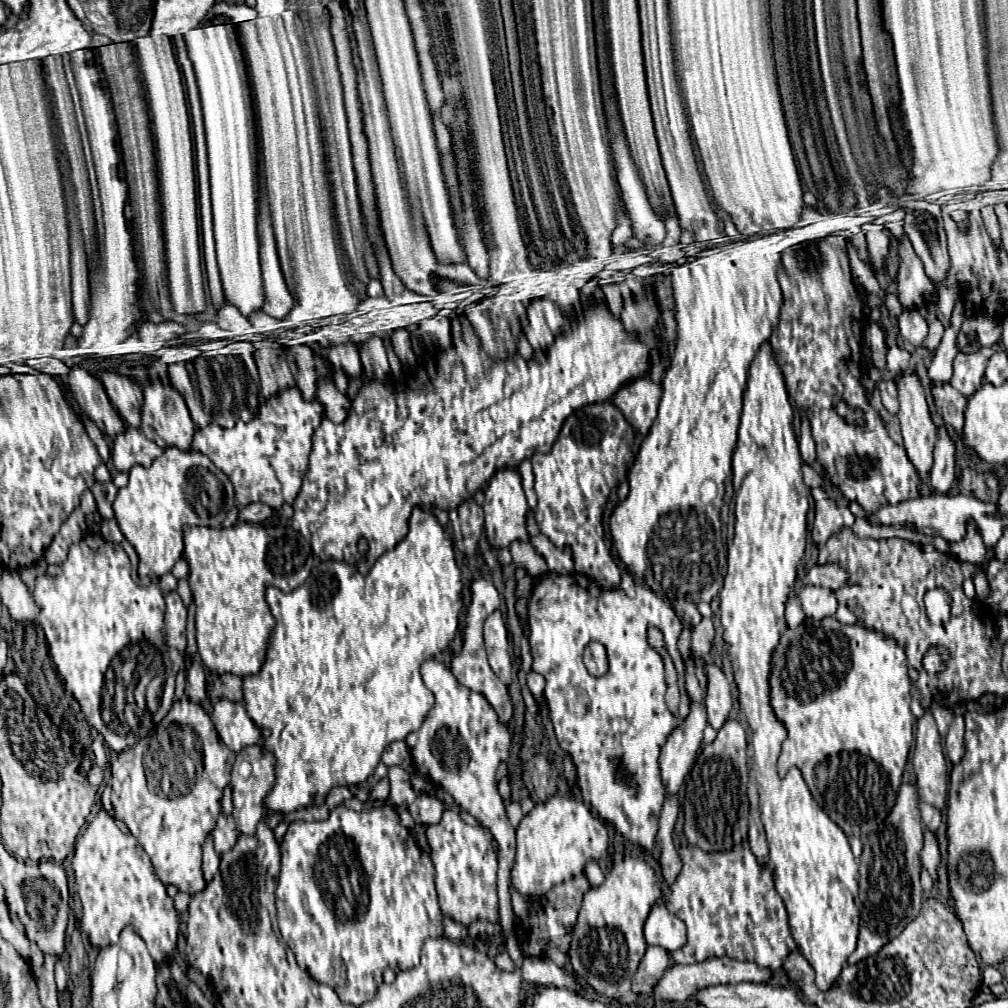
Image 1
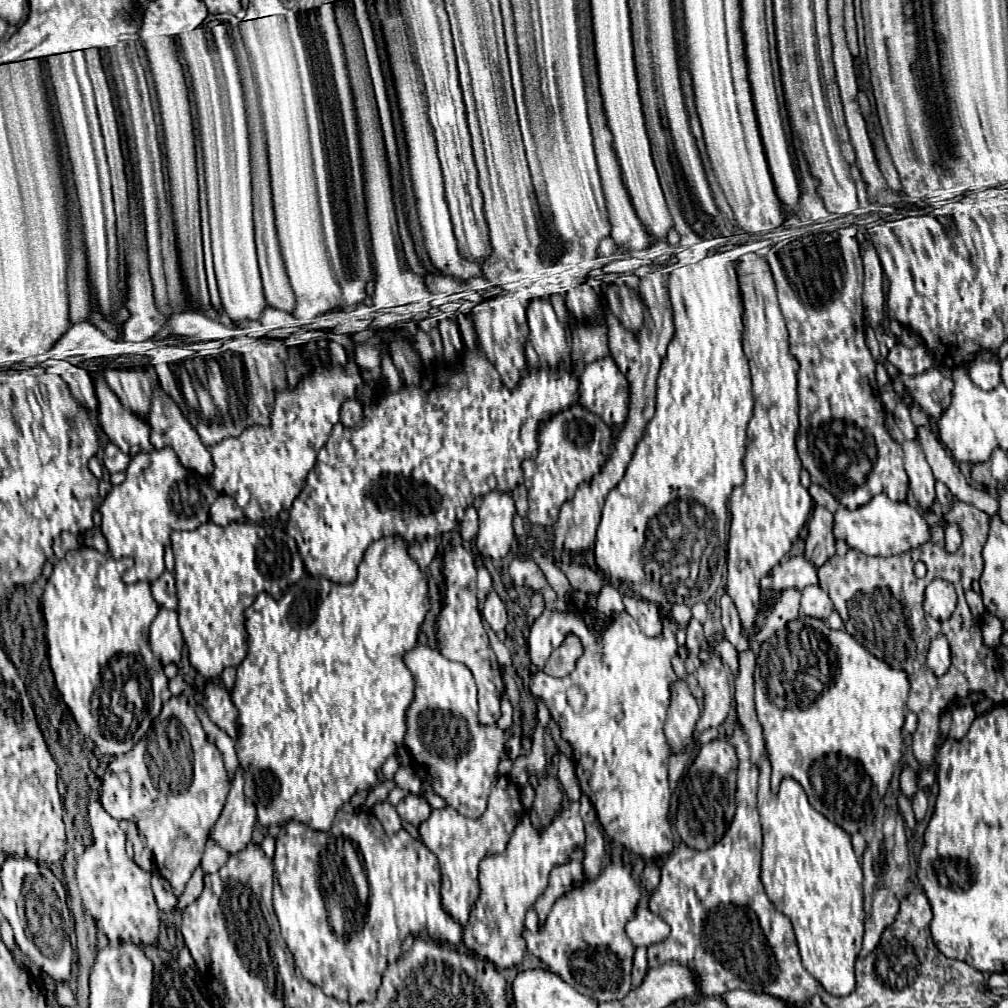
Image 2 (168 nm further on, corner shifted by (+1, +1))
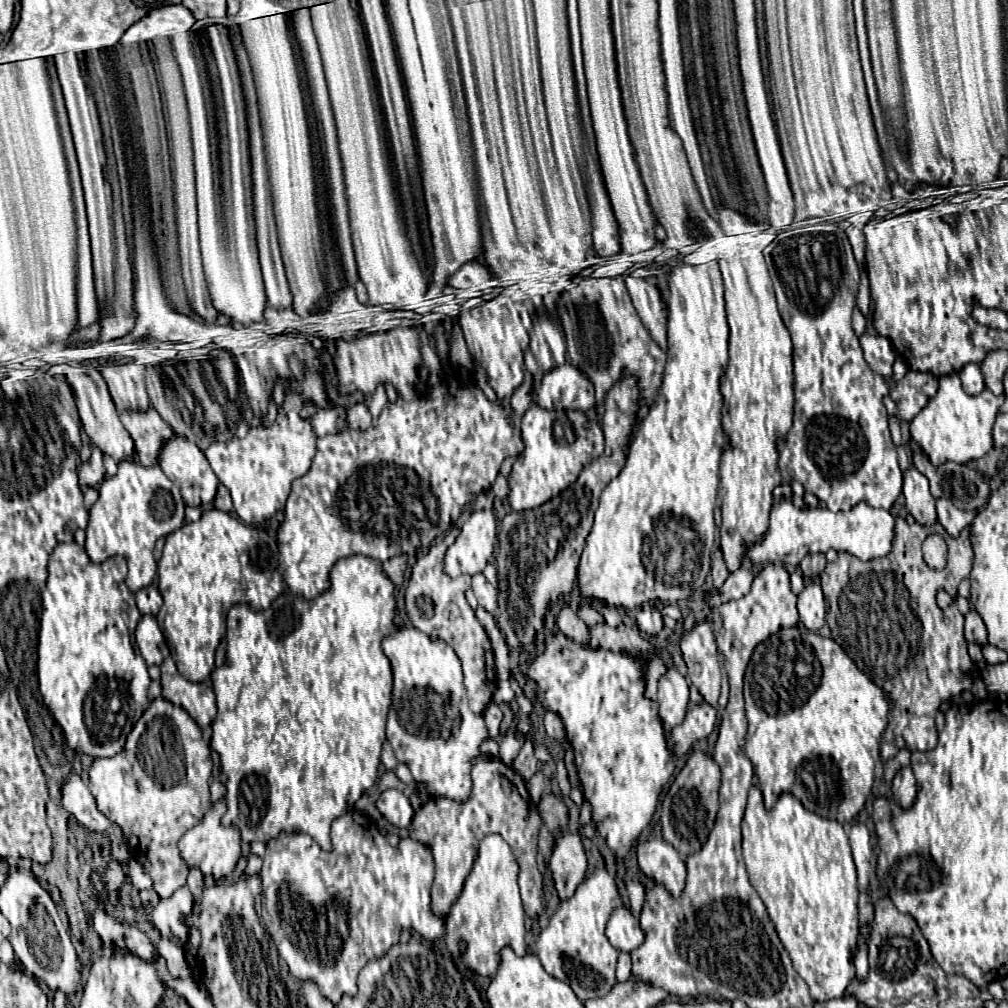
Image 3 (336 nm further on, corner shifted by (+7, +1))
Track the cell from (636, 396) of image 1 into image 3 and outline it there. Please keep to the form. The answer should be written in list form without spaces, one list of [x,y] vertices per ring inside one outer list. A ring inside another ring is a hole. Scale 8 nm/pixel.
[[[565,363],[547,371],[539,383],[533,387],[533,403],[555,411],[555,409],[593,409],[593,385],[591,381],[573,369],[573,365]]]

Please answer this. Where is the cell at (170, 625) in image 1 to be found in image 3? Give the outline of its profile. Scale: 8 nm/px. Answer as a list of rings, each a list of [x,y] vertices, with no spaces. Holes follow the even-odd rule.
[[[153,615],[141,617],[141,621],[135,629],[135,645],[139,647],[147,665],[161,665],[161,661],[165,661],[165,657],[169,657],[165,637]]]

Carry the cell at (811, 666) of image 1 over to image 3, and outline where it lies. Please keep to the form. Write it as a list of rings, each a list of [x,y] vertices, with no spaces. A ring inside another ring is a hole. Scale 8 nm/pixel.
[[[803,625],[791,627],[791,629],[781,629],[779,631],[779,641],[765,641],[761,645],[757,645],[749,667],[745,671],[745,713],[747,713],[747,721],[749,721],[749,729],[745,735],[745,745],[743,745],[743,753],[751,759],[755,775],[759,779],[759,789],[765,797],[765,809],[771,811],[775,801],[779,799],[781,793],[791,793],[793,797],[797,797],[803,807],[807,811],[813,811],[821,817],[827,819],[835,819],[841,825],[847,825],[853,821],[853,817],[863,809],[865,799],[871,793],[871,785],[873,785],[873,775],[875,775],[875,763],[879,761],[879,741],[881,735],[887,727],[887,719],[889,719],[889,699],[885,697],[883,689],[879,689],[877,685],[873,685],[873,681],[869,681],[869,677],[865,677],[855,665],[853,661],[849,661],[849,657],[845,657],[845,651],[831,639],[831,637],[821,637],[819,633],[811,633],[807,631]]]

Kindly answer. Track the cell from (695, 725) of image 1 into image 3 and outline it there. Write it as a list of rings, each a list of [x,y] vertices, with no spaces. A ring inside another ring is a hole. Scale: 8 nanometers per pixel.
[[[667,667],[667,671],[661,675],[657,701],[665,729],[671,729],[683,721],[689,703],[689,687],[685,677],[675,667]]]

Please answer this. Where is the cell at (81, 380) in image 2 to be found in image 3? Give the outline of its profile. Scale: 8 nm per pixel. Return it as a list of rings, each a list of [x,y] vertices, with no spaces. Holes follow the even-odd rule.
[[[53,365],[49,369],[49,373],[57,379],[65,379],[73,391],[73,397],[75,397],[75,403],[77,403],[77,409],[79,409],[79,417],[81,417],[81,423],[83,423],[83,429],[85,433],[89,435],[93,447],[101,449],[103,453],[111,455],[115,461],[123,461],[123,459],[133,459],[135,455],[135,447],[133,447],[133,439],[129,435],[129,431],[123,427],[121,419],[119,419],[119,413],[115,409],[115,403],[109,395],[109,389],[107,389],[107,383],[105,379],[101,377],[101,373],[91,367],[91,365]]]

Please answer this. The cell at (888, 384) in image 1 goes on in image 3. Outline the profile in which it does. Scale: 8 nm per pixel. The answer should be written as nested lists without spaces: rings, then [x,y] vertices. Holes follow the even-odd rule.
[[[917,449],[913,451],[913,465],[929,479],[935,499],[949,499],[957,509],[969,513],[977,513],[989,501],[989,485],[967,465],[947,461],[945,465],[933,467]]]

